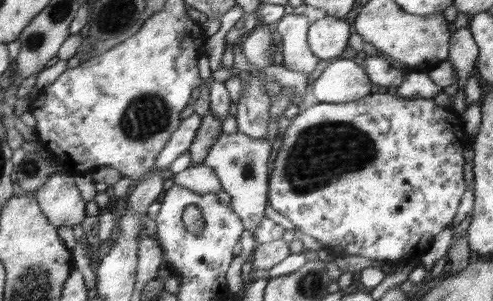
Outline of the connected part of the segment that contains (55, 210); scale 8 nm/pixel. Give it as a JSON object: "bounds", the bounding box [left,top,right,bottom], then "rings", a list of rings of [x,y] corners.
{"bounds":[33,171,85,228],"rings":[[[67,171],[53,172],[33,195],[54,226],[73,228],[85,219],[85,201],[75,187],[75,179]]]}

